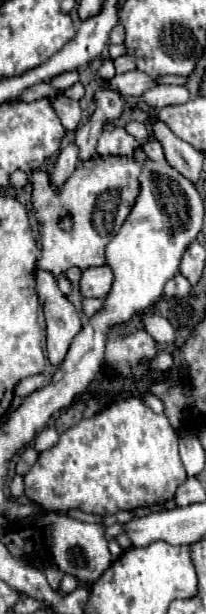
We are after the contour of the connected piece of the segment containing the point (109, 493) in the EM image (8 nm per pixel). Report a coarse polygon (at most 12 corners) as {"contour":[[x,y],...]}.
{"contour":[[141,398],[61,434],[25,476],[47,512],[171,500],[179,436]]}

